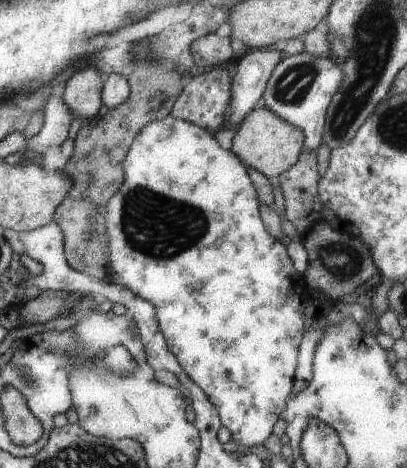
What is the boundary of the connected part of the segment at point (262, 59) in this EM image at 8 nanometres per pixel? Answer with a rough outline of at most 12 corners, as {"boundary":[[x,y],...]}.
{"boundary":[[281,45],[248,50],[231,79],[222,130],[260,102]]}

